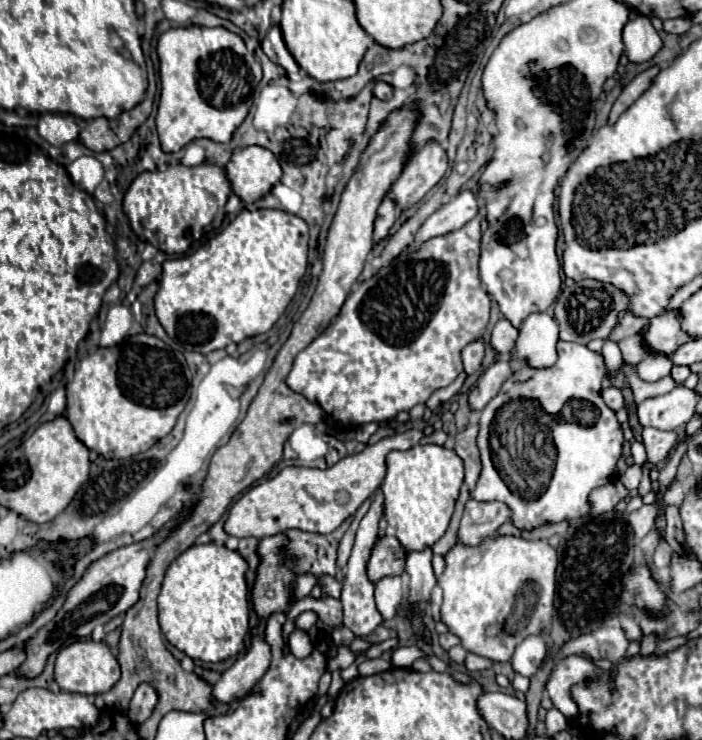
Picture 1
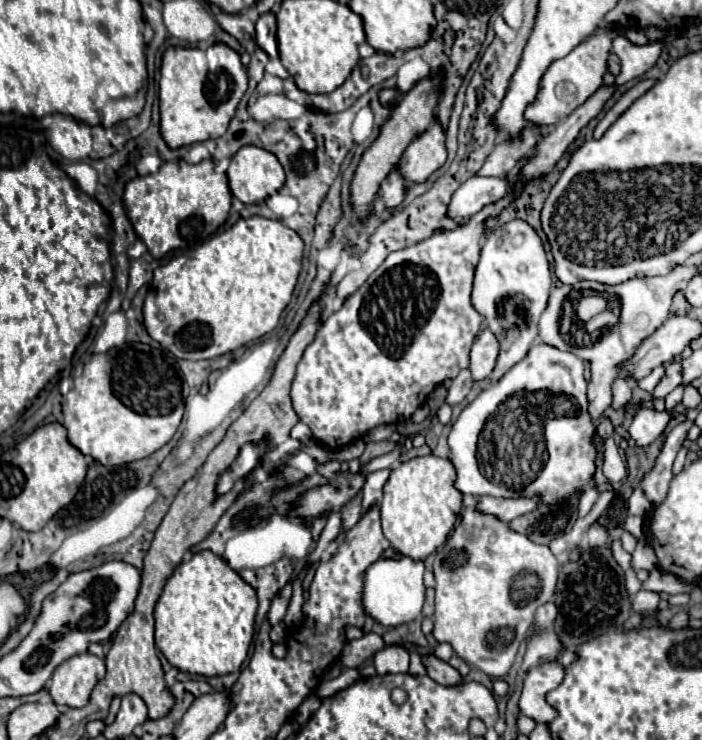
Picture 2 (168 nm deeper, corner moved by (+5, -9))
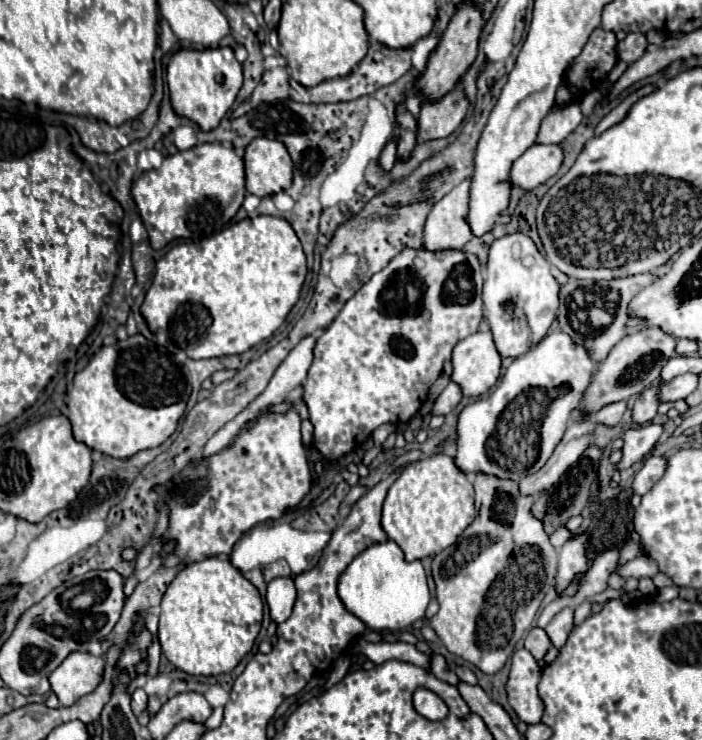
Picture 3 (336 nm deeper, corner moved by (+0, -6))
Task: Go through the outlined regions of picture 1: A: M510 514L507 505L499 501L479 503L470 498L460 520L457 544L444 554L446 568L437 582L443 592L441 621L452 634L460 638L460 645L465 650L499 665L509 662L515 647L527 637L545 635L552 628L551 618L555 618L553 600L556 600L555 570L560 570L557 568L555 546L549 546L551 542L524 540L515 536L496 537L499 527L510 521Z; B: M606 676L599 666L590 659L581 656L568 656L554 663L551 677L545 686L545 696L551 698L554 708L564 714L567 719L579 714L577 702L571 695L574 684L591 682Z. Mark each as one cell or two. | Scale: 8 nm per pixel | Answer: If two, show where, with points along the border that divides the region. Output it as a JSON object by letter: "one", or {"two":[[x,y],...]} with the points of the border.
{"A":{"two":[[495,535],[490,535],[476,546],[457,544]]},"B":"one"}

